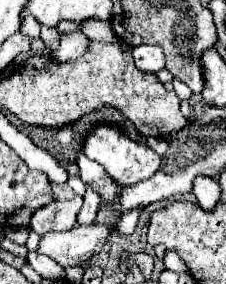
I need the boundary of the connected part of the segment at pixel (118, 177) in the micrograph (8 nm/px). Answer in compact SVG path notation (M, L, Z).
M107 122L95 124L95 128L89 130L87 138L83 140L83 154L87 158L99 162L107 170L107 174L121 186L131 186L141 180L147 180L161 166L161 156L155 150L151 150L149 146L145 146L141 142L131 140L123 130L119 130L119 126L111 126Z

